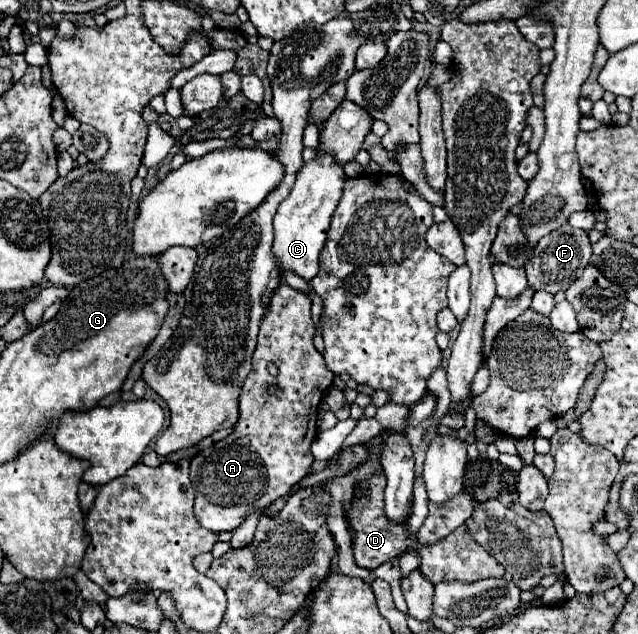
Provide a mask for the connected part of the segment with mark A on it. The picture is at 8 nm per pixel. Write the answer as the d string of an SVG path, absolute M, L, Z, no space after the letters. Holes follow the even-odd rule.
M283 283L281 287L277 287L277 291L273 293L273 299L269 299L269 307L265 309L265 315L261 319L261 327L259 327L259 337L257 337L257 349L253 353L253 369L251 373L247 375L245 383L243 383L243 389L241 389L241 397L239 397L239 421L235 423L231 435L227 435L225 439L221 441L215 441L211 447L203 449L201 453L197 453L193 459L191 459L191 483L193 483L193 489L195 489L195 515L197 515L197 521L203 529L207 531L233 531L235 527L239 527L247 515L259 511L259 509L267 509L275 499L279 497L285 497L303 477L307 477L307 473L311 471L311 465L313 465L313 455L311 455L311 441L315 439L315 433L317 433L317 409L319 409L319 403L323 399L323 393L327 393L333 385L333 379L335 375L331 371L325 369L325 361L323 361L323 355L315 349L313 345L313 337L315 337L315 323L311 319L311 299L289 287L287 283ZM269 363L275 363L279 367L279 375L277 377L271 377L269 371L267 371L267 365ZM267 385L277 385L277 391L275 393L269 393L267 391Z

